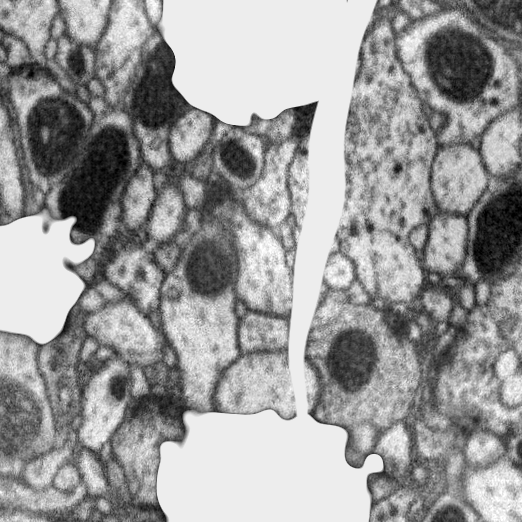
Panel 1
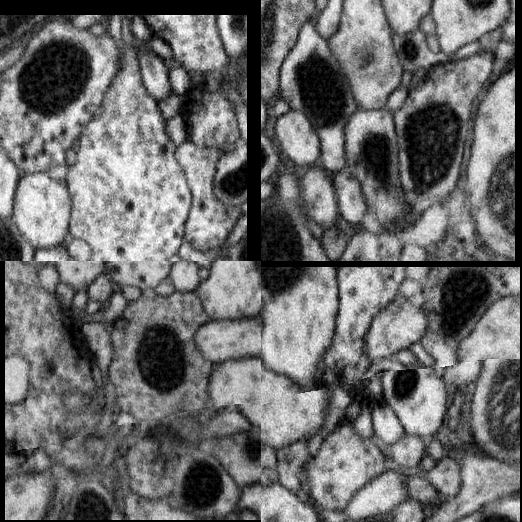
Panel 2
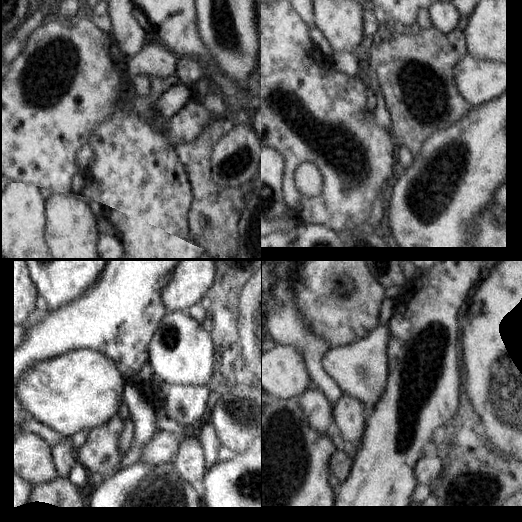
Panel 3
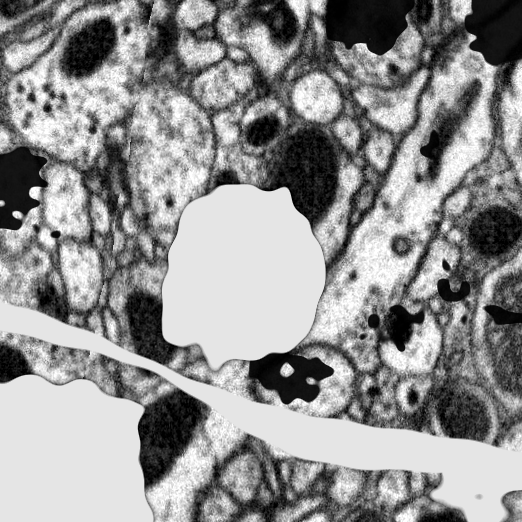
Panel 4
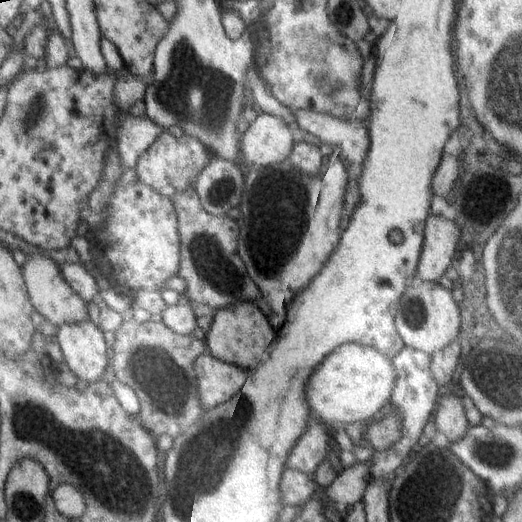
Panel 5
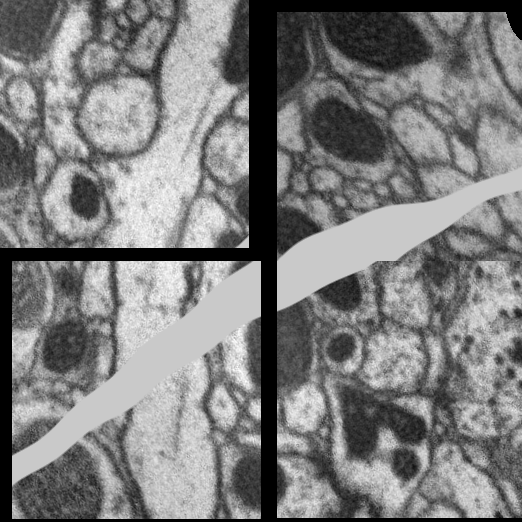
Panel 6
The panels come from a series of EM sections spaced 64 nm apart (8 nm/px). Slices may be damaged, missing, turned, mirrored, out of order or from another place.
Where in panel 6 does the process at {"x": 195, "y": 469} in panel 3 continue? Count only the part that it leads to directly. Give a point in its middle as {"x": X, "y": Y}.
{"x": 23, "y": 101}

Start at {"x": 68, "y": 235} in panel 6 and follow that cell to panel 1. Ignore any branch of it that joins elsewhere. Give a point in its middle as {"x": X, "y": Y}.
{"x": 105, "y": 395}

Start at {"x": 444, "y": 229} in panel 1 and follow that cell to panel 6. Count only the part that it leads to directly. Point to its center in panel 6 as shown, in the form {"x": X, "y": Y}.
{"x": 424, "y": 141}

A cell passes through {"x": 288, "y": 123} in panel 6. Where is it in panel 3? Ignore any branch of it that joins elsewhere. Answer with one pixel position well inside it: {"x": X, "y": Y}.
{"x": 479, "y": 81}

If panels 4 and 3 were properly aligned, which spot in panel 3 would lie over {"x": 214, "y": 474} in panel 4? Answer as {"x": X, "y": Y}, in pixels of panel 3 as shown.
{"x": 499, "y": 200}

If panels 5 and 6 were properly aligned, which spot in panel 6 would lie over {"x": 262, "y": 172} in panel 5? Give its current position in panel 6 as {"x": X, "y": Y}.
{"x": 302, "y": 378}

